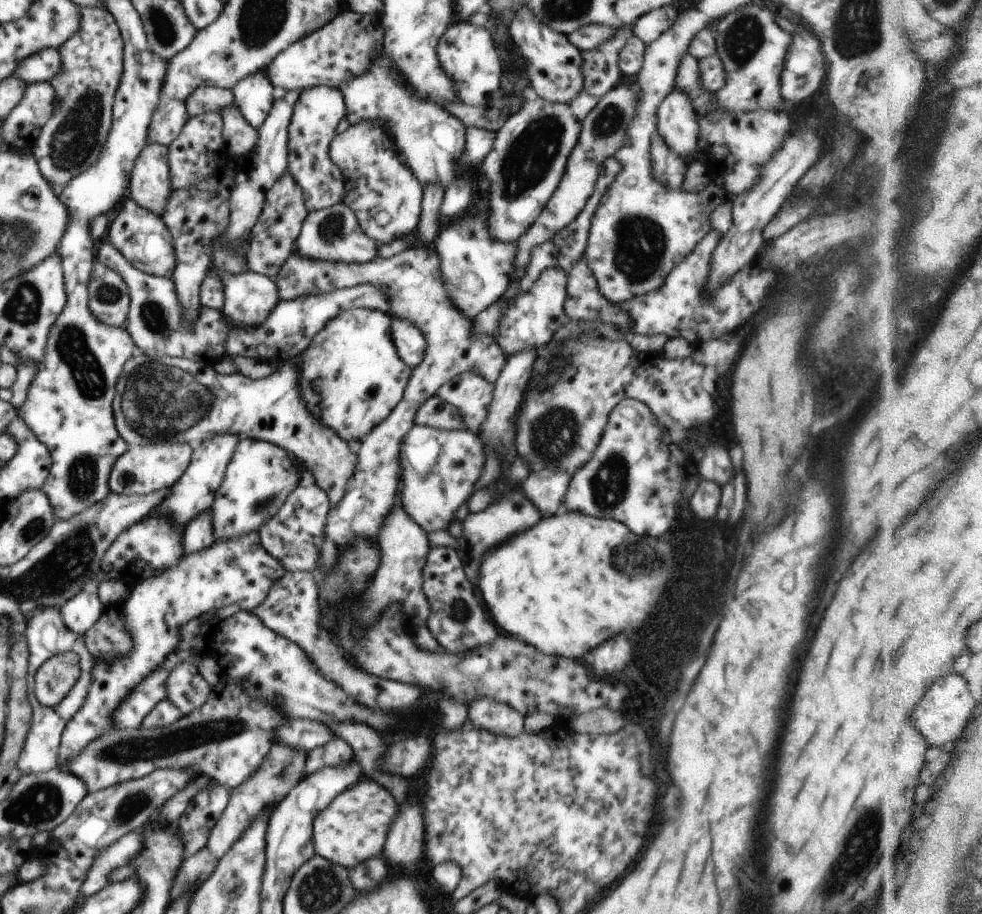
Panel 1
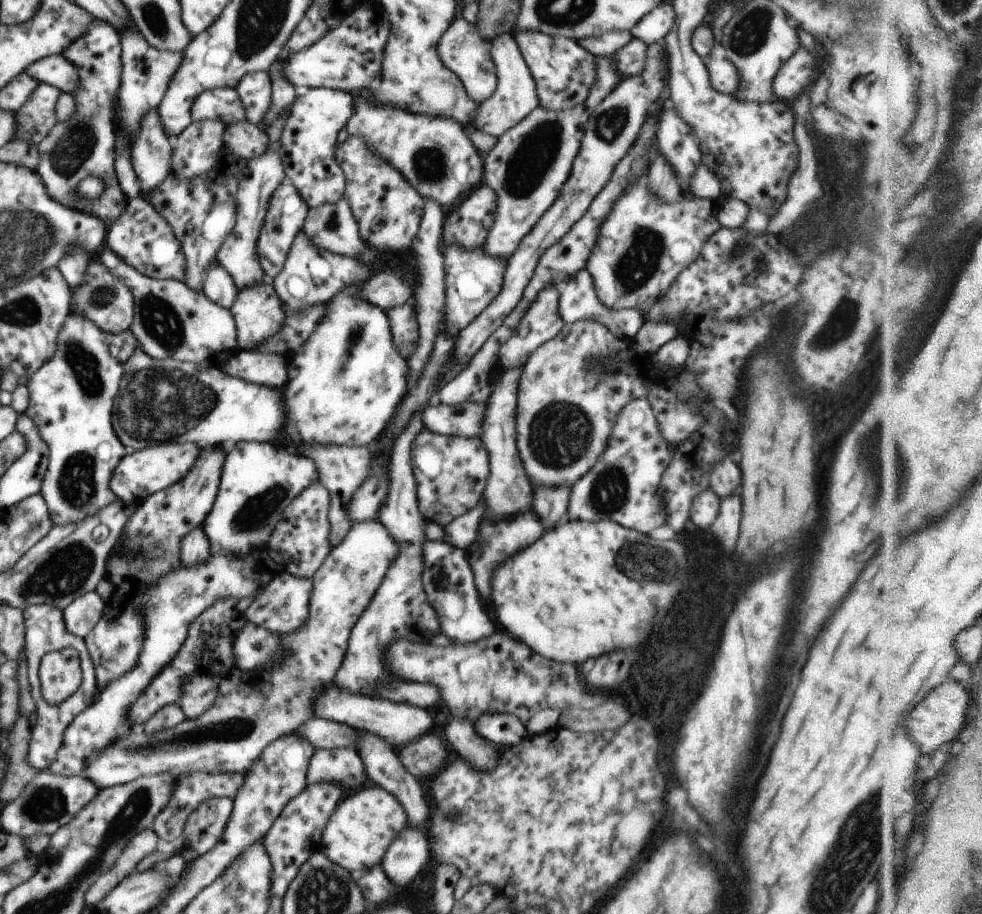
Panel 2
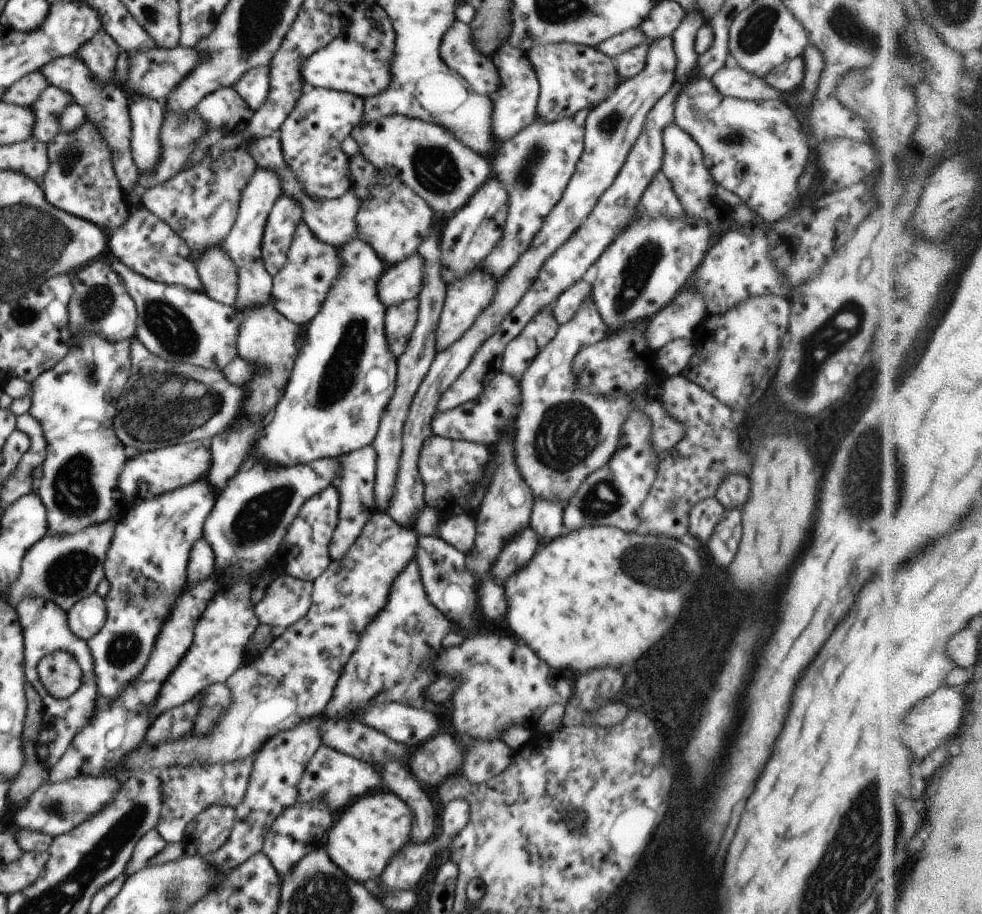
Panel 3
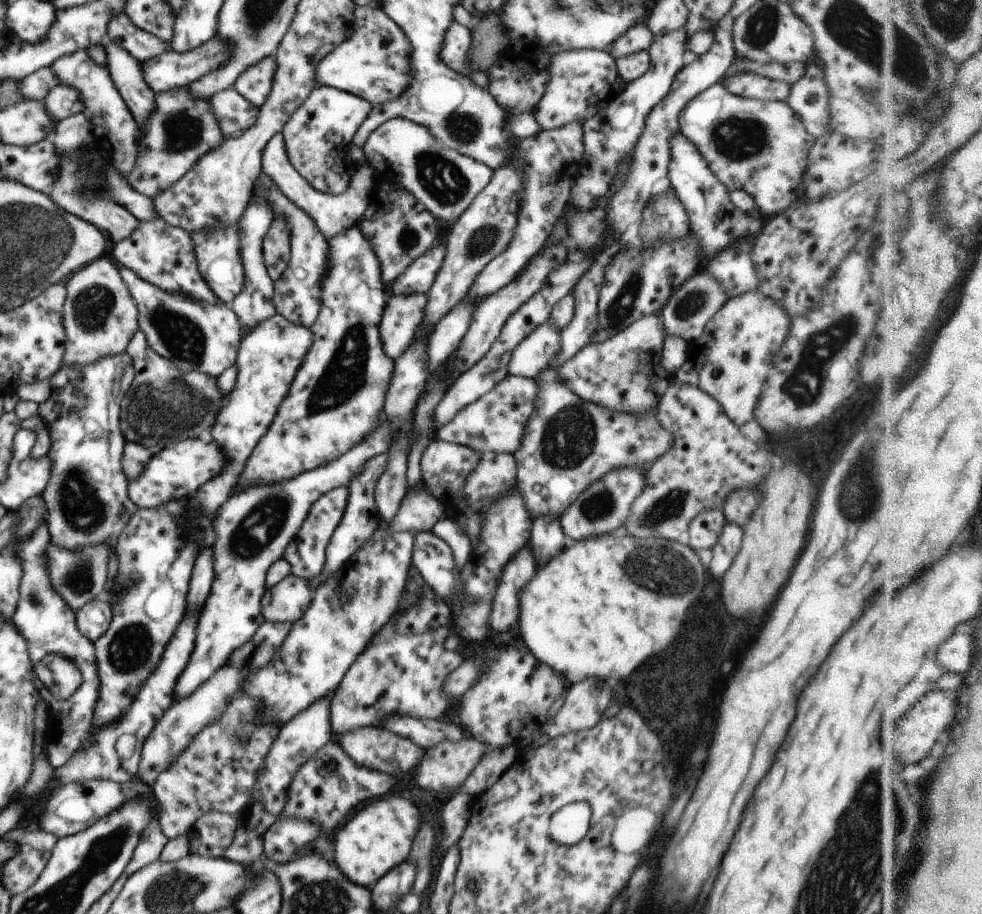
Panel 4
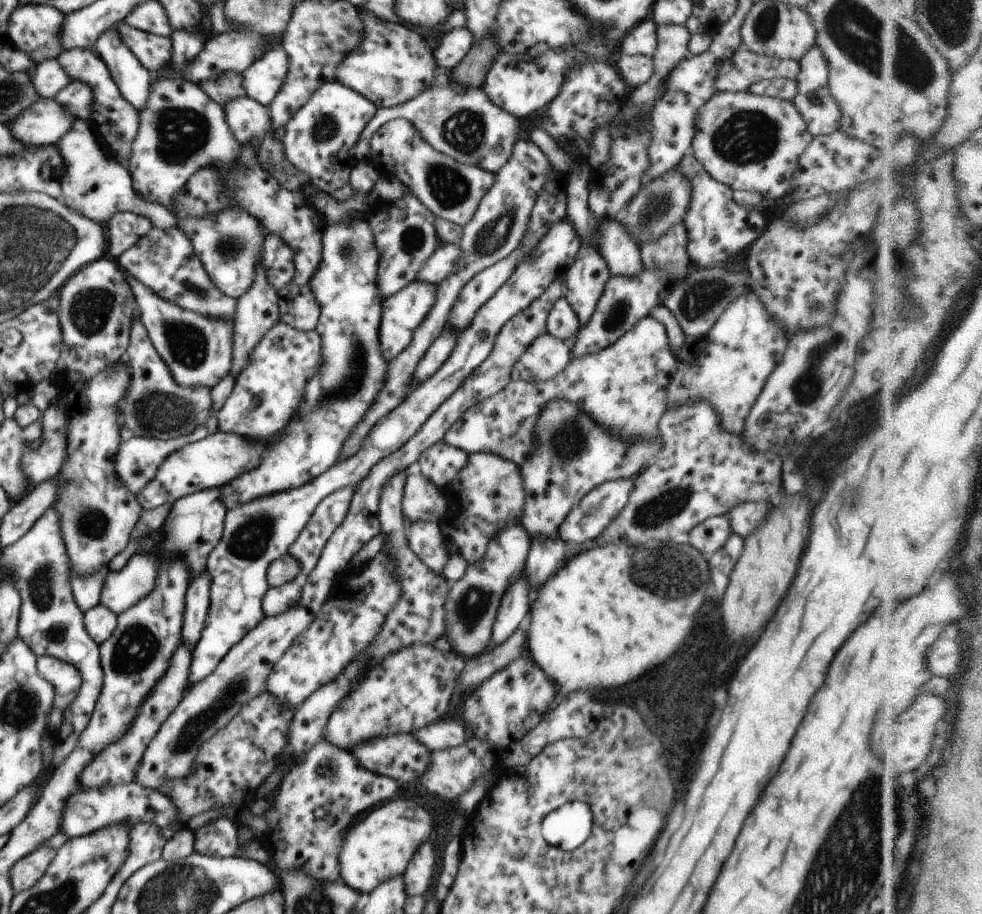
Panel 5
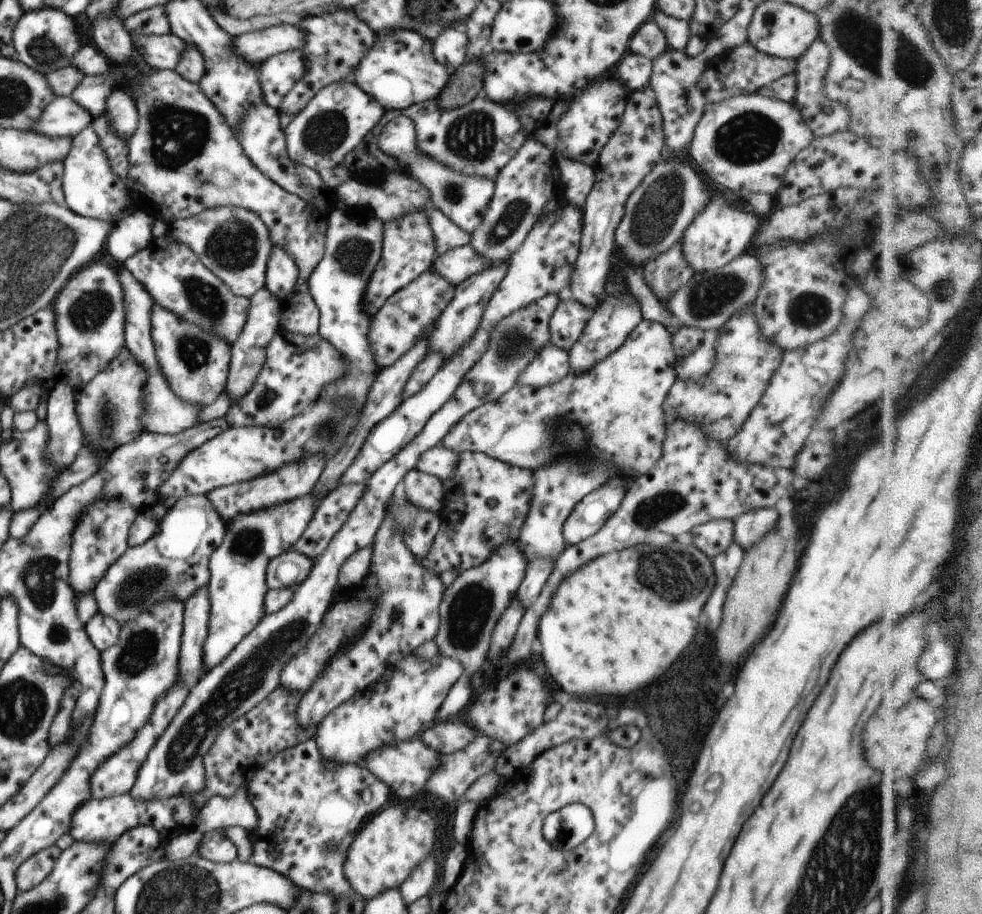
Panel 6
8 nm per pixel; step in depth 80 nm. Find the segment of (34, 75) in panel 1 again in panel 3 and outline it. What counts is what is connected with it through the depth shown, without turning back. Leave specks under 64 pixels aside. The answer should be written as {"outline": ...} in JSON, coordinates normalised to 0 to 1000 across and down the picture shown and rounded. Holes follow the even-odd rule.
{"outline":[[[67,60],[53,65],[42,74],[41,79],[45,80],[46,86],[49,86],[51,93],[70,101],[75,112],[85,118],[88,130],[100,140],[100,144],[111,160],[115,185],[126,210],[130,212],[141,208],[138,204],[142,184],[136,177],[133,161],[135,138],[129,105],[122,94],[116,91],[97,89],[92,75],[79,60]]]}

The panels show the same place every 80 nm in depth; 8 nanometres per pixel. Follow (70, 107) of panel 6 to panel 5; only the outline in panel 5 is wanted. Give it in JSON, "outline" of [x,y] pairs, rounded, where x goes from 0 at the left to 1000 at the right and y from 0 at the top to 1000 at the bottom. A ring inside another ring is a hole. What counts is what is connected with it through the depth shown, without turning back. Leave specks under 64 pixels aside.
{"outline":[[[39,108],[14,132],[5,135],[26,160],[56,159],[76,135],[76,127],[57,108]]]}

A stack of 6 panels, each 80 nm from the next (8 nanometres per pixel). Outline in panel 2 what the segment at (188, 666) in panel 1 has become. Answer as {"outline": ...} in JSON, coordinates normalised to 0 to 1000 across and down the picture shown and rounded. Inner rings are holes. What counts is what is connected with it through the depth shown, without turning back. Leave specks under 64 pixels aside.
{"outline":[[[206,739],[190,743],[186,747],[186,755],[181,771],[186,775],[191,787],[199,787],[208,782],[218,772],[223,757],[223,743]]]}

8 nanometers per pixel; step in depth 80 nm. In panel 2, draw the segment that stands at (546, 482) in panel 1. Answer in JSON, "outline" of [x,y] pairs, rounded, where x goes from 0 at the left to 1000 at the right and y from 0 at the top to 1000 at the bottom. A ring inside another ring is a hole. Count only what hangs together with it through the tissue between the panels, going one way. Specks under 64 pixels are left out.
{"outline":[[[552,534],[544,536],[544,554],[542,558],[550,565],[550,573],[554,580],[564,578],[572,565],[576,562],[576,551],[578,551],[578,540],[580,536],[576,534]]]}

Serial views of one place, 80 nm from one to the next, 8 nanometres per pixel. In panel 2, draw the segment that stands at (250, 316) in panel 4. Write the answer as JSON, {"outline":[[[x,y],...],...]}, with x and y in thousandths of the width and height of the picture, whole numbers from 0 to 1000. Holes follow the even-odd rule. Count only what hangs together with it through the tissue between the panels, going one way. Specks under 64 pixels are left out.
{"outline":[[[294,123],[286,126],[277,137],[269,141],[276,153],[272,165],[252,177],[251,186],[243,190],[243,205],[239,214],[240,243],[234,256],[227,263],[219,278],[220,284],[236,301],[243,317],[273,311],[269,294],[263,284],[262,263],[269,243],[275,218],[279,209],[292,197],[286,174],[286,147]]]}

